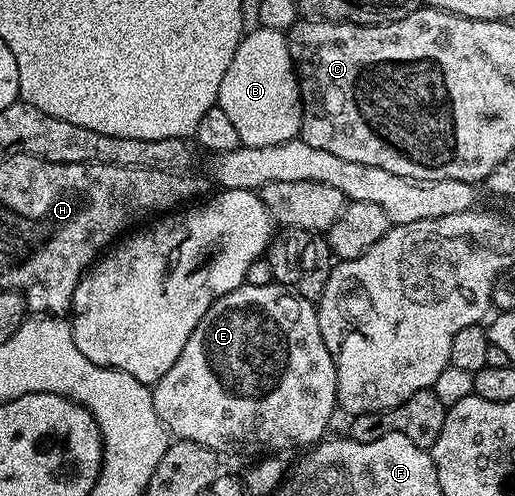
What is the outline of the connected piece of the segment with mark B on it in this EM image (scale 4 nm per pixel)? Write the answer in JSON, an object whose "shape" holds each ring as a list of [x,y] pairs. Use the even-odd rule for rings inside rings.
{"shape":[[[262,25],[256,29],[248,29],[237,44],[237,52],[233,52],[233,60],[229,60],[229,69],[221,80],[217,105],[229,115],[242,145],[265,148],[300,137],[303,99],[299,96],[299,79],[289,56],[286,33]]]}

